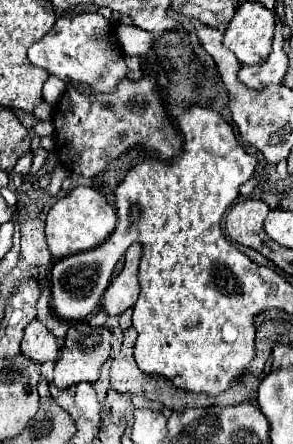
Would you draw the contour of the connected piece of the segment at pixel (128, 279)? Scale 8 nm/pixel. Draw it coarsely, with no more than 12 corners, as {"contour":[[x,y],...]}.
{"contour":[[141,245],[125,253],[123,271],[101,299],[107,315],[117,317],[135,305]]}

